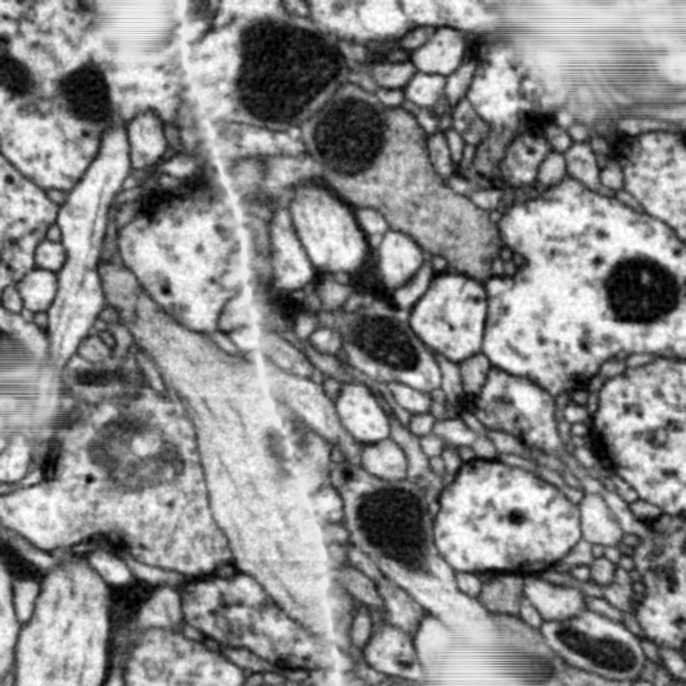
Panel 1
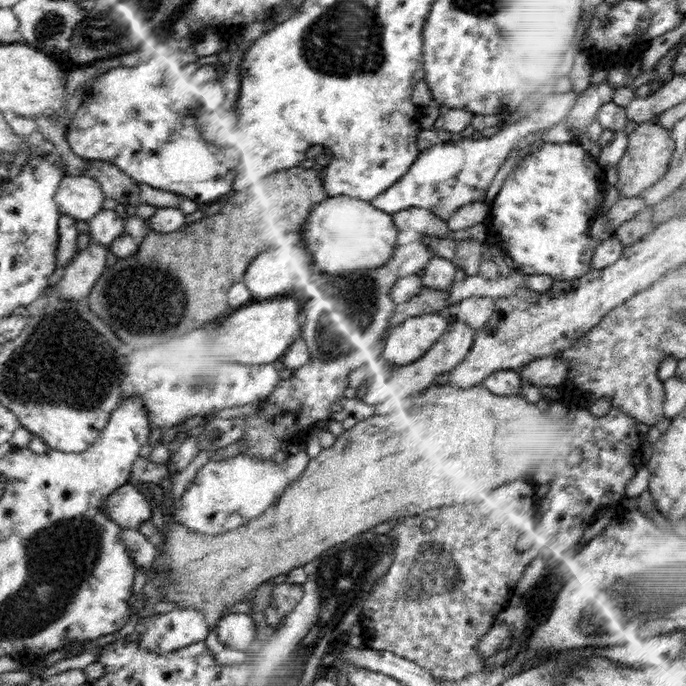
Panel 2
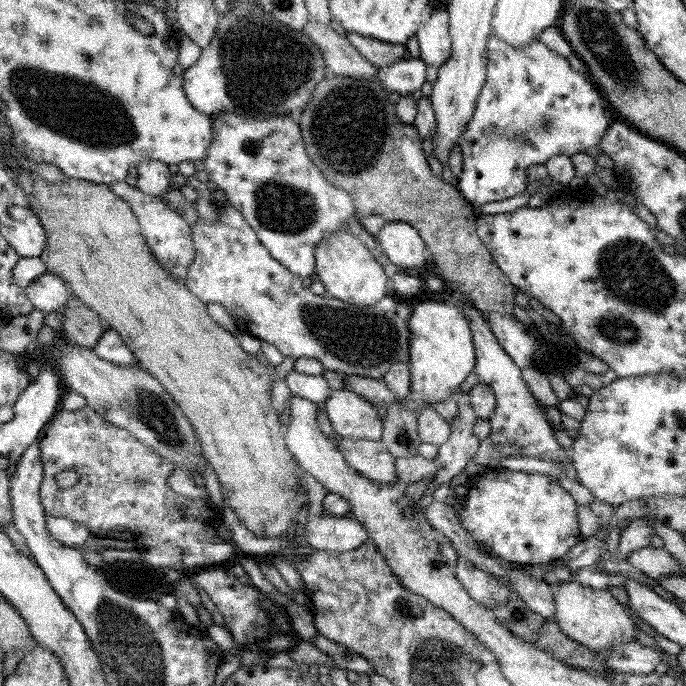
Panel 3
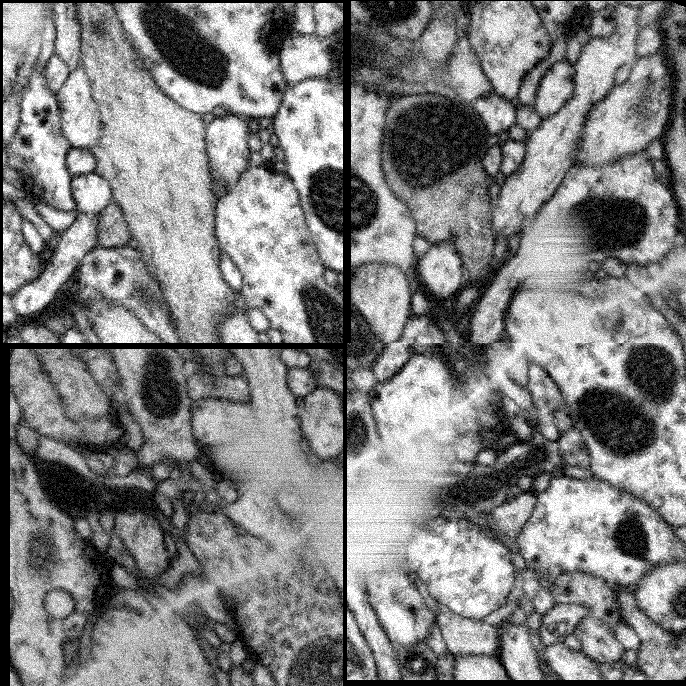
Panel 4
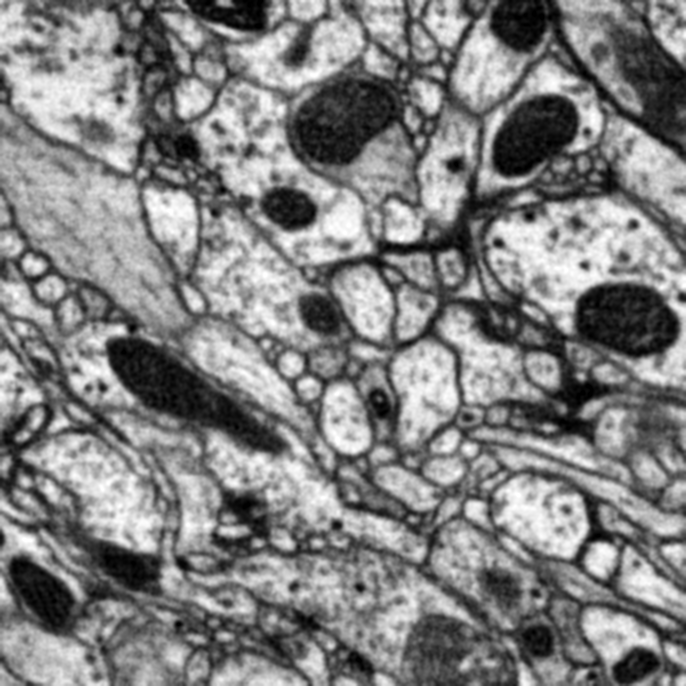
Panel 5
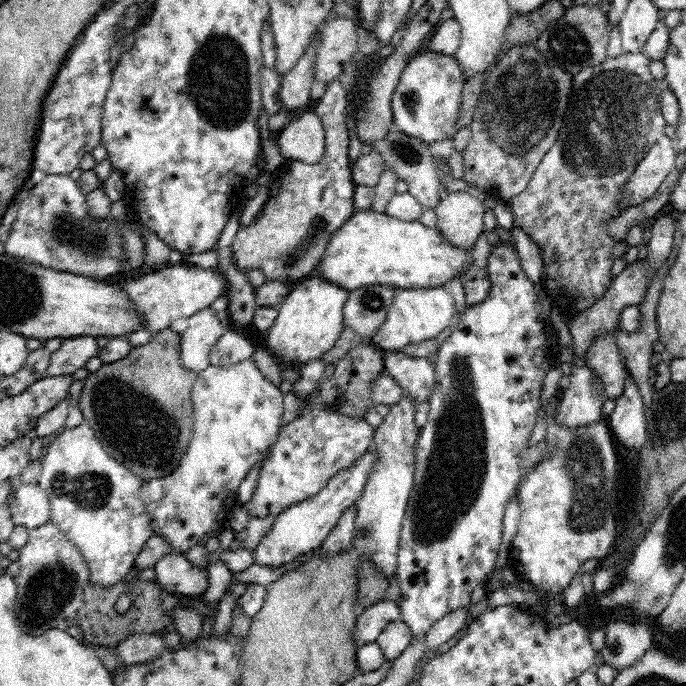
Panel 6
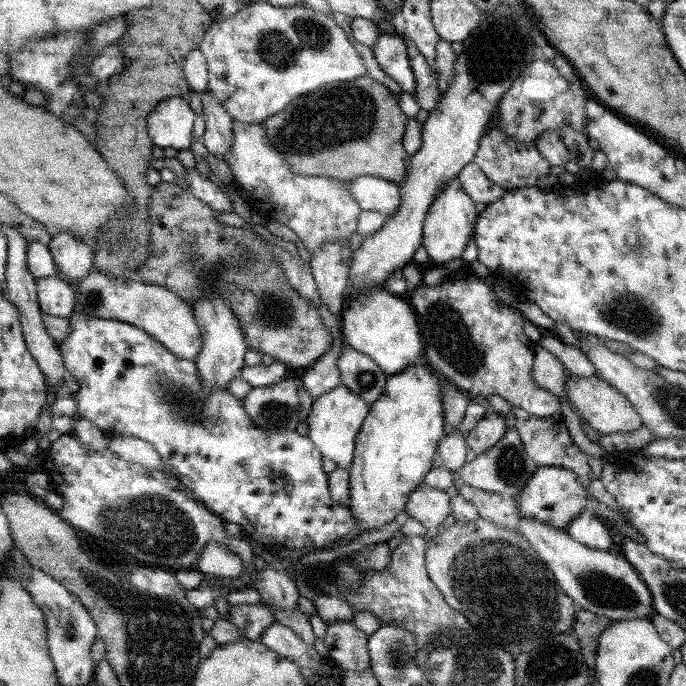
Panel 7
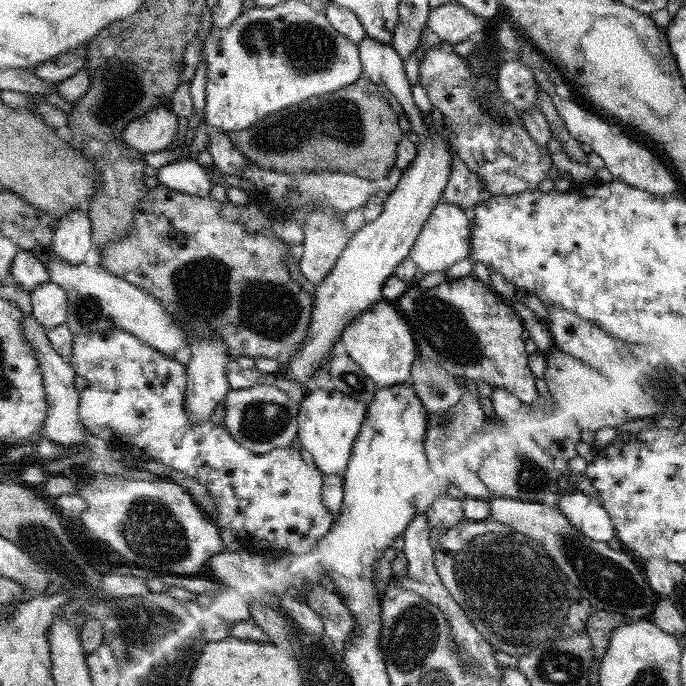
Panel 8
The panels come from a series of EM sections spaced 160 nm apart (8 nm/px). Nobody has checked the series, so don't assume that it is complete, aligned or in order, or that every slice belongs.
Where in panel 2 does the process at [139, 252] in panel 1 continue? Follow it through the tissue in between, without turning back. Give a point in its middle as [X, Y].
[223, 495]

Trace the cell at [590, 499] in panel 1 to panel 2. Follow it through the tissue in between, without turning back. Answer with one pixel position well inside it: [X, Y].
[586, 106]

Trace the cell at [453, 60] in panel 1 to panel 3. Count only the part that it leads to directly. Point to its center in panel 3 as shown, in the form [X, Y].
[433, 38]

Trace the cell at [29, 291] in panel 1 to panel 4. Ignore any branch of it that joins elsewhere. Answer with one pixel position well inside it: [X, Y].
[93, 194]

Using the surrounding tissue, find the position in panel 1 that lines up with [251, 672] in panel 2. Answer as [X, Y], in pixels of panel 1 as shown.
[8, 318]

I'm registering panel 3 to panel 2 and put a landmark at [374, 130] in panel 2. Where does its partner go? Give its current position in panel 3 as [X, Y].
[555, 337]

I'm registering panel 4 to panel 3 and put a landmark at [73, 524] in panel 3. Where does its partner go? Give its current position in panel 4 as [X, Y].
[29, 417]

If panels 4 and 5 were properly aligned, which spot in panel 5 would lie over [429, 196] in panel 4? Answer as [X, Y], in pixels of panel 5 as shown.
[363, 172]

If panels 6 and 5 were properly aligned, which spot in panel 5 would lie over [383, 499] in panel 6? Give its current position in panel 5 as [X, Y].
[183, 328]

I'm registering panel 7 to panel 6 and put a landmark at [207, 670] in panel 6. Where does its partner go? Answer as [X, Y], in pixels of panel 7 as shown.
[82, 104]

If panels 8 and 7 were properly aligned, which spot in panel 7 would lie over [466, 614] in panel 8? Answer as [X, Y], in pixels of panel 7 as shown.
[460, 617]

